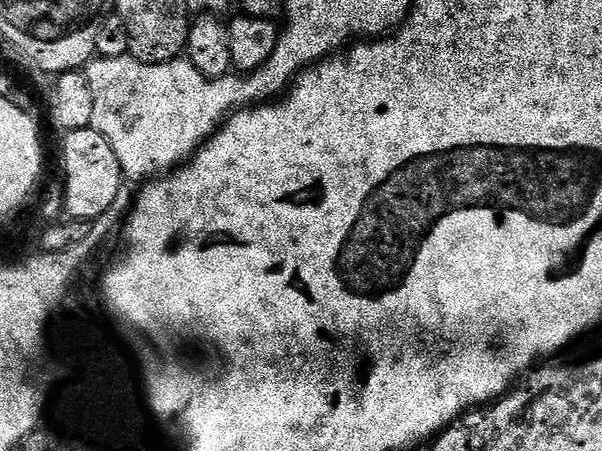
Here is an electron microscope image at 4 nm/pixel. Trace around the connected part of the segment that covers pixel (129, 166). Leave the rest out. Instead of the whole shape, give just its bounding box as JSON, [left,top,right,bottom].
[86,46,286,181]

